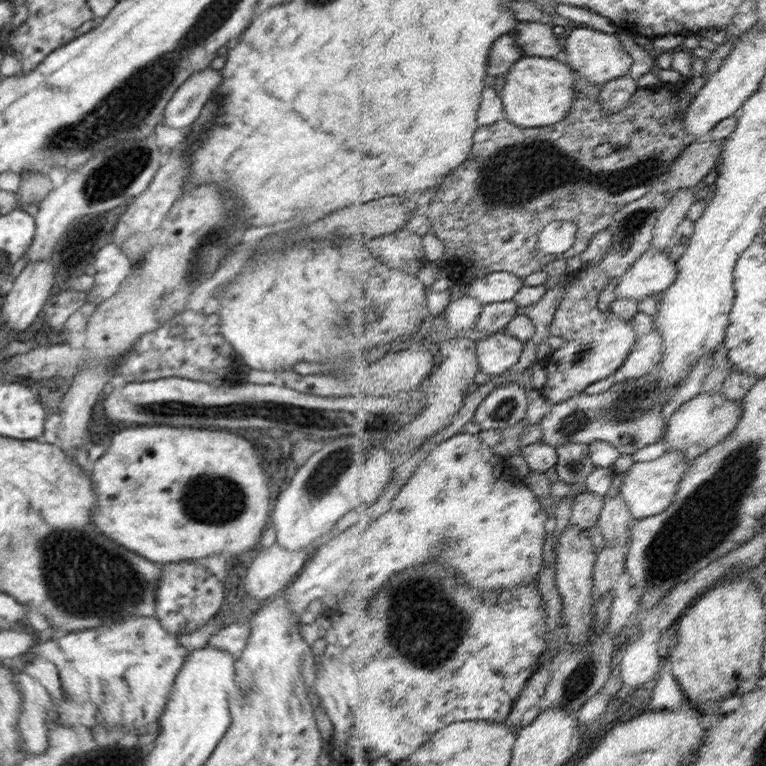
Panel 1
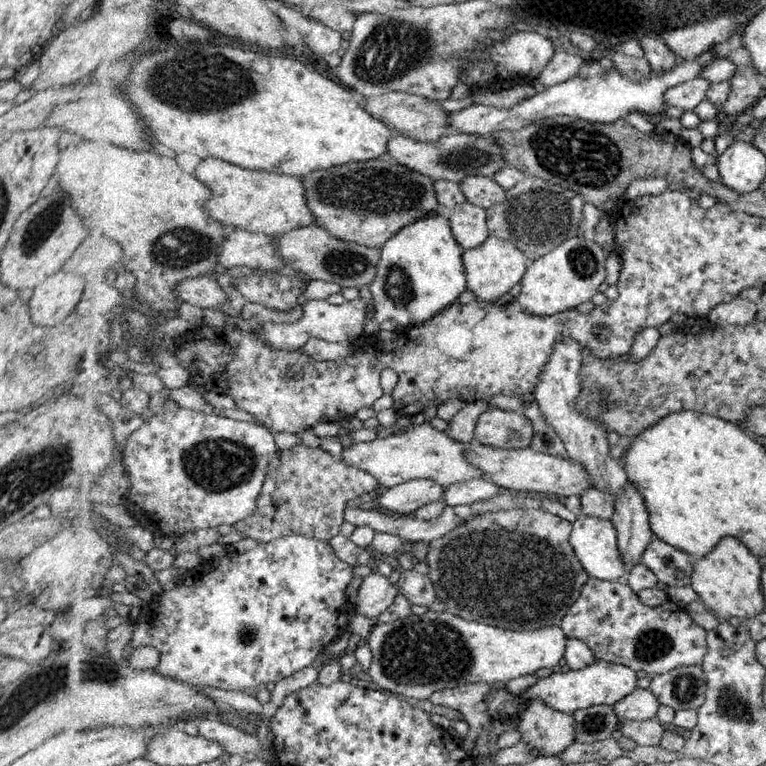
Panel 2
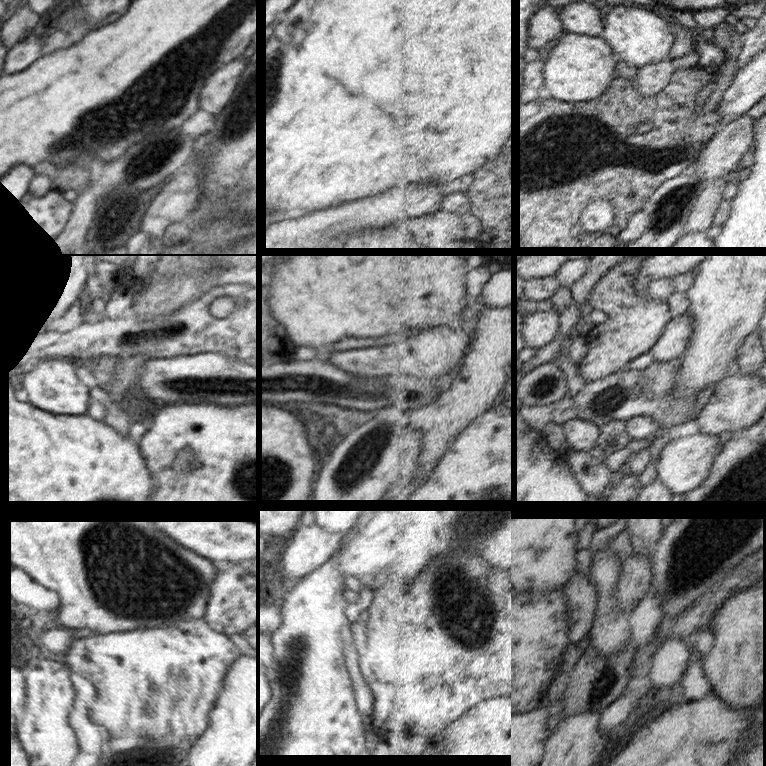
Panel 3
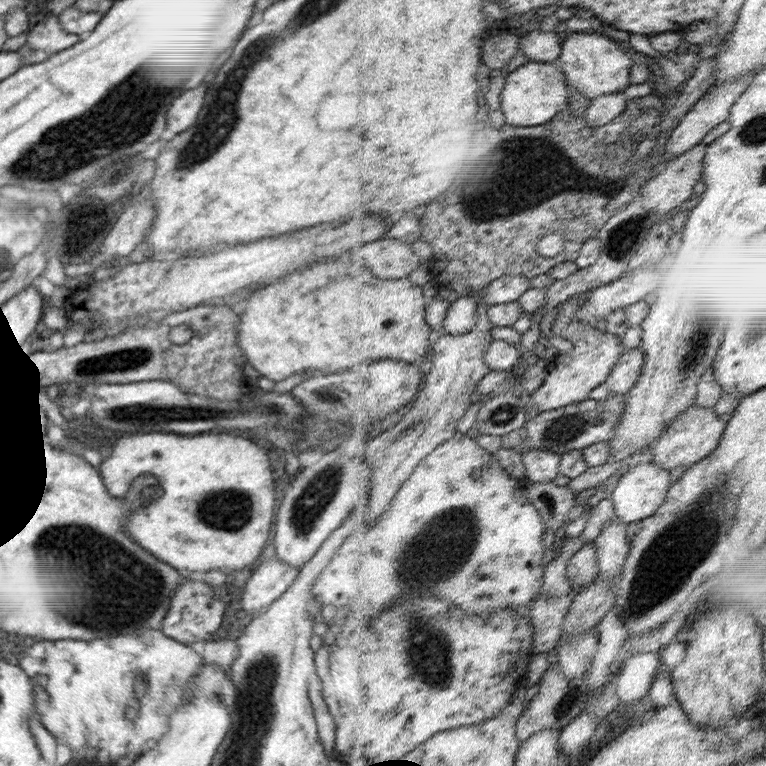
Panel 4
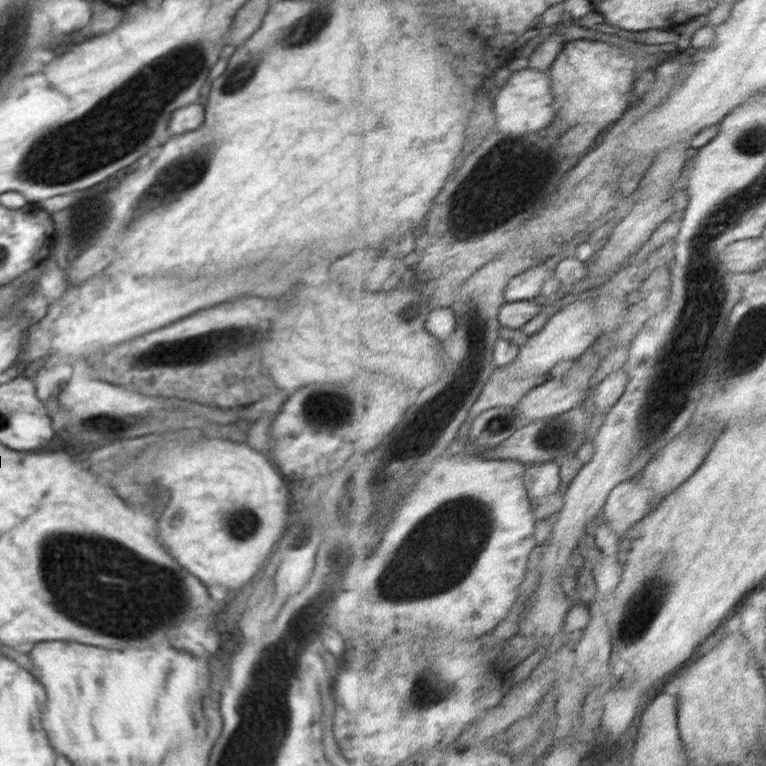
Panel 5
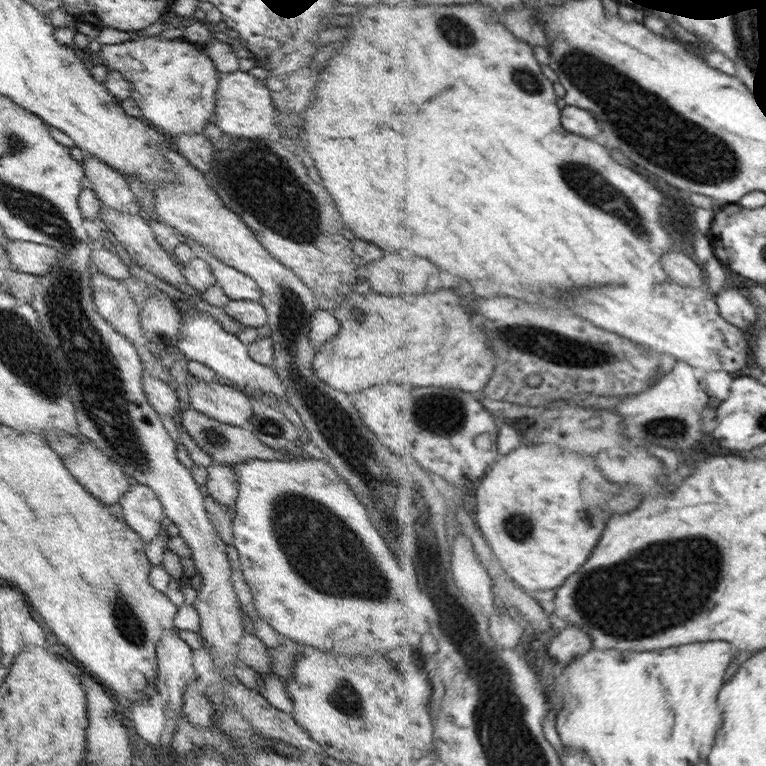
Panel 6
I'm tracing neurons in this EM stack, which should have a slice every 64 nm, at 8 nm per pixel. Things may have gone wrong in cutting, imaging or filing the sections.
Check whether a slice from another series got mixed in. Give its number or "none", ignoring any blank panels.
2

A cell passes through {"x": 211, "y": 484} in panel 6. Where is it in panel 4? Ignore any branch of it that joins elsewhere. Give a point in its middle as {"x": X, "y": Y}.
{"x": 543, "y": 466}

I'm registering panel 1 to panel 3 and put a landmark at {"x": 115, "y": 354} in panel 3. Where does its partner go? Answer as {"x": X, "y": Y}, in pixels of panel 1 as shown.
{"x": 72, "y": 380}

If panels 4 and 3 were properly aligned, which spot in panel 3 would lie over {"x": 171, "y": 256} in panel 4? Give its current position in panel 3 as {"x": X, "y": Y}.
{"x": 205, "y": 239}

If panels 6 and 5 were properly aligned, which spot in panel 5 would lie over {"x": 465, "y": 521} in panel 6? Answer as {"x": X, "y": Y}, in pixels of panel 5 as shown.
{"x": 300, "y": 521}

